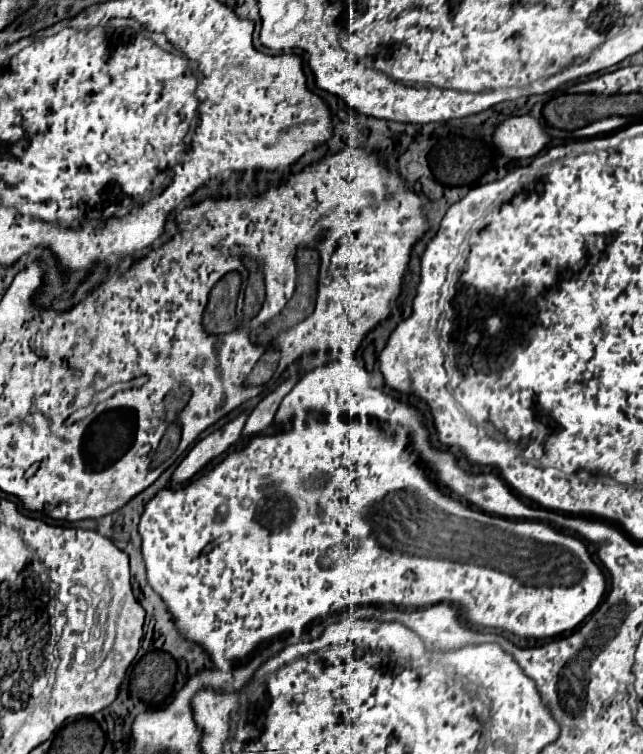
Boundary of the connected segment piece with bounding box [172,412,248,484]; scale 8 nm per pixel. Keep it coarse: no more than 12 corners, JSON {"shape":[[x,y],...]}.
{"shape":[[248,412],[208,434],[172,474],[186,484],[240,438]]}

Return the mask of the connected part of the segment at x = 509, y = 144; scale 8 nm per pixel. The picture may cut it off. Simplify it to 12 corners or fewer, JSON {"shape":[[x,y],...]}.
{"shape":[[534,116],[508,118],[492,140],[502,156],[536,156],[550,144]]}

